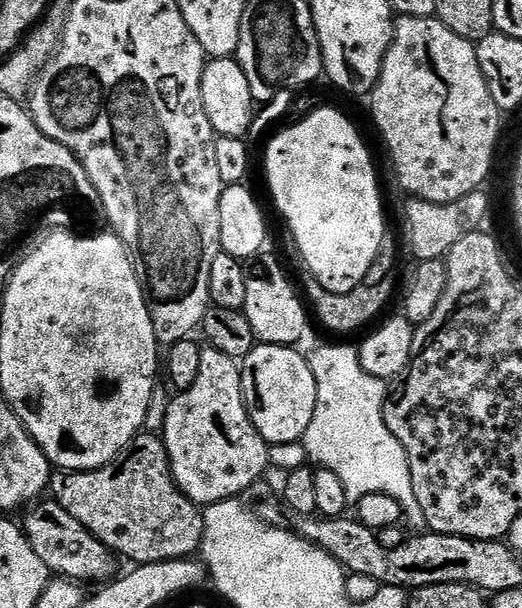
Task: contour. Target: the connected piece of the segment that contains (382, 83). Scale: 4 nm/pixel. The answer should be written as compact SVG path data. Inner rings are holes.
M402 16L402 17L399 17L399 19L397 19L397 20L396 20L396 29L395 29L395 30L394 30L394 34L393 34L393 35L392 35L392 41L391 41L391 42L390 42L390 50L389 50L389 51L388 51L388 53L387 53L387 54L386 54L386 58L385 58L385 59L384 59L384 61L383 61L383 62L382 62L382 70L381 70L381 71L380 71L380 77L379 77L379 78L378 78L378 82L377 82L377 83L376 83L376 86L375 86L375 88L373 88L373 89L372 89L372 91L371 91L371 93L370 93L370 101L371 101L371 100L372 100L372 116L373 116L373 118L374 118L374 119L376 119L376 124L377 124L377 126L378 126L378 127L380 127L380 132L381 132L381 134L382 134L382 135L384 135L384 140L385 140L385 142L386 142L386 143L388 143L388 152L389 152L389 154L390 154L390 155L392 155L392 156L396 156L396 155L398 155L398 154L399 154L399 152L400 152L400 132L416 132L416 156L396 156L396 157L394 157L394 158L393 158L393 160L392 160L392 164L393 164L393 166L394 166L394 167L396 167L396 176L397 176L397 178L398 178L398 179L400 179L400 184L401 184L401 186L402 186L402 187L404 187L404 188L405 188L405 190L406 190L406 191L408 191L408 193L407 193L407 195L408 195L408 196L409 196L409 197L412 197L412 198L415 198L415 199L417 199L417 200L425 200L425 201L426 201L426 202L434 202L434 203L435 203L435 204L449 204L449 203L450 203L450 202L454 202L454 201L455 201L455 200L457 200L457 199L458 199L458 198L462 198L462 197L463 197L463 196L465 196L465 195L466 195L466 194L470 194L470 193L471 193L471 192L474 192L474 191L477 191L477 190L480 190L480 189L483 189L483 188L484 188L484 187L485 187L485 185L484 185L484 179L486 179L486 178L487 178L487 176L488 176L488 171L490 171L490 170L491 170L491 168L492 168L492 160L491 160L491 158L490 158L490 157L488 157L488 156L492 156L492 155L494 155L494 154L495 154L495 152L496 152L496 139L498 139L498 138L499 138L499 136L500 136L500 118L502 118L502 111L501 111L501 110L500 110L500 108L499 108L499 107L498 107L498 106L497 106L497 105L496 105L496 104L495 104L495 102L494 102L494 98L492 98L492 97L491 97L491 92L490 92L490 90L489 90L489 89L488 89L488 84L487 84L487 80L486 80L486 78L485 78L485 77L484 77L484 74L483 74L483 72L482 72L482 66L480 66L480 65L479 65L479 60L478 60L478 54L477 54L477 53L476 53L476 49L477 49L477 45L476 45L476 44L475 44L475 43L473 43L473 41L470 41L470 40L467 40L467 39L466 39L466 38L458 38L458 34L454 34L454 30L450 30L450 29L449 29L449 28L447 28L447 27L446 27L446 25L445 25L445 24L443 24L443 22L441 22L441 20L437 20L437 19L435 19L435 18L406 18L406 17L405 17L405 16Z

